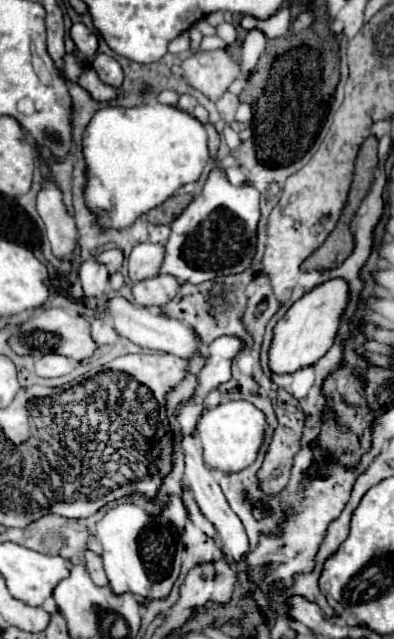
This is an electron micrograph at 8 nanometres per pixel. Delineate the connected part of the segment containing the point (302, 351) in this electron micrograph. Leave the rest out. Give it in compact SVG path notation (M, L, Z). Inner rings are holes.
M332 278L308 294L304 294L300 300L292 304L292 308L278 320L274 326L274 338L270 346L270 370L276 374L290 374L298 368L312 366L316 360L320 360L334 344L342 314L350 302L348 282L344 278Z

